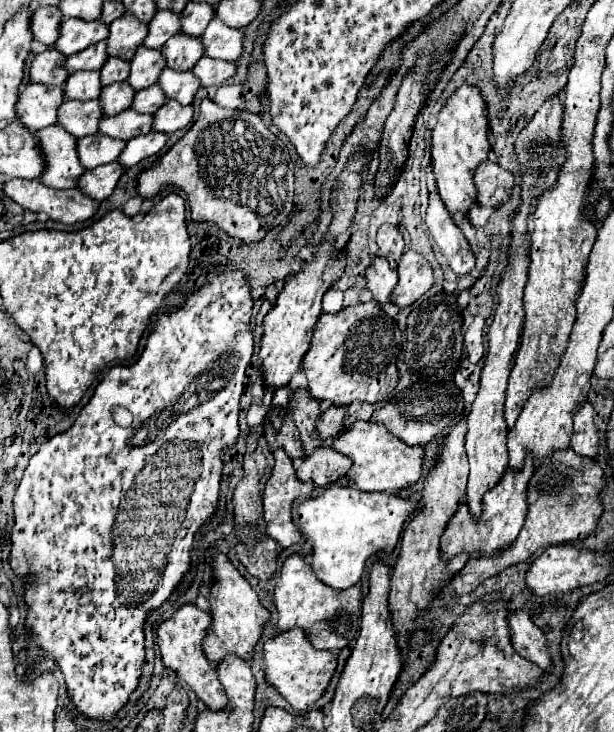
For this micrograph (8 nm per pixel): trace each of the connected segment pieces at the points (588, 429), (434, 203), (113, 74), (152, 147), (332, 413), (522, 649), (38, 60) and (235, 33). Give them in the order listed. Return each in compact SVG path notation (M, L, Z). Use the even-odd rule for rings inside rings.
M584 404L576 414L574 414L574 434L570 442L572 450L580 456L594 458L596 448L598 448L598 430L594 424L594 410L592 404Z
M438 194L430 196L430 206L428 206L428 216L426 216L428 230L436 244L440 246L442 254L448 258L450 268L460 276L460 274L470 274L474 270L476 258L474 254L470 256L470 246L468 240L464 238L462 230L458 224L452 220L448 214L444 202L440 200Z
M108 58L108 62L100 70L100 78L102 78L104 86L110 86L114 82L126 80L128 72L130 72L130 62L126 62L122 58Z
M150 132L146 136L138 136L134 140L128 140L124 152L120 154L120 164L124 164L126 168L138 164L140 160L144 158L150 158L150 156L156 156L160 154L160 150L164 148L164 144L168 142L168 134L162 134L162 132Z
M332 406L332 408L328 408L326 412L320 414L316 428L318 428L318 434L320 434L322 440L334 438L344 428L346 412L348 412L348 406Z
M512 612L508 622L510 622L510 628L514 630L512 646L516 648L516 652L522 658L538 664L542 670L550 672L554 668L554 664L548 654L546 638L544 638L542 630L530 620L530 616L526 612Z
M48 48L46 52L38 54L32 62L32 68L30 68L32 82L52 84L52 86L64 84L66 76L70 72L66 72L66 68L62 68L62 60L66 60L66 56L54 48Z
M214 18L208 24L208 28L202 36L202 42L204 42L204 48L206 48L206 56L234 62L242 56L244 32L238 30L238 28L230 28L222 20Z

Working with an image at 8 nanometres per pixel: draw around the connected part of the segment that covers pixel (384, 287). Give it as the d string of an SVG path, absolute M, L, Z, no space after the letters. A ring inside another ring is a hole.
M374 256L372 266L366 270L366 288L372 292L374 300L380 302L380 306L392 302L392 290L396 288L398 274L390 270L388 262L380 256Z

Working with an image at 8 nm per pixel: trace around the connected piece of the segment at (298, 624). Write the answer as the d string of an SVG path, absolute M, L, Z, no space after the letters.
M292 554L284 562L284 568L280 572L280 588L276 588L274 602L280 612L278 628L302 628L310 638L312 646L318 650L342 650L350 644L350 640L358 636L362 588L352 586L344 592L328 588L326 584L322 584L322 580L318 580L318 576L314 576L310 564L298 554Z

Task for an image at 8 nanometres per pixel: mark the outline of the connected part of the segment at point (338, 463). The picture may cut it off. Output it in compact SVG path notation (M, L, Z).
M318 448L298 468L296 476L302 482L314 482L314 486L330 486L338 482L350 470L352 460L332 448Z

